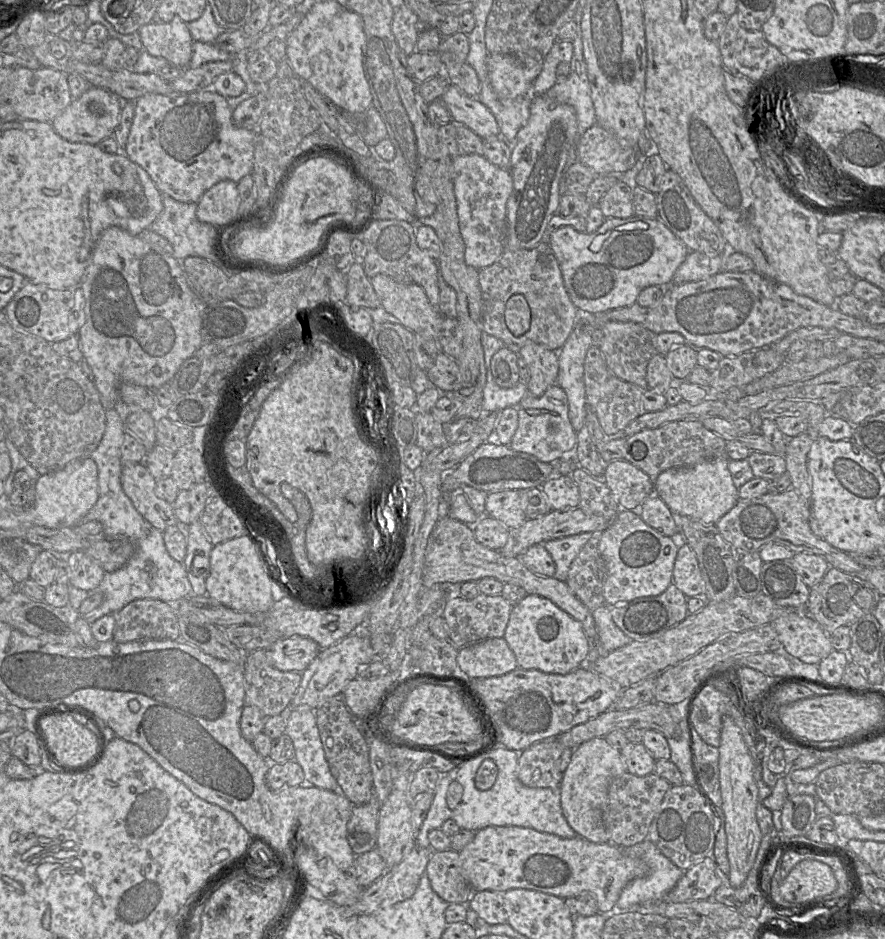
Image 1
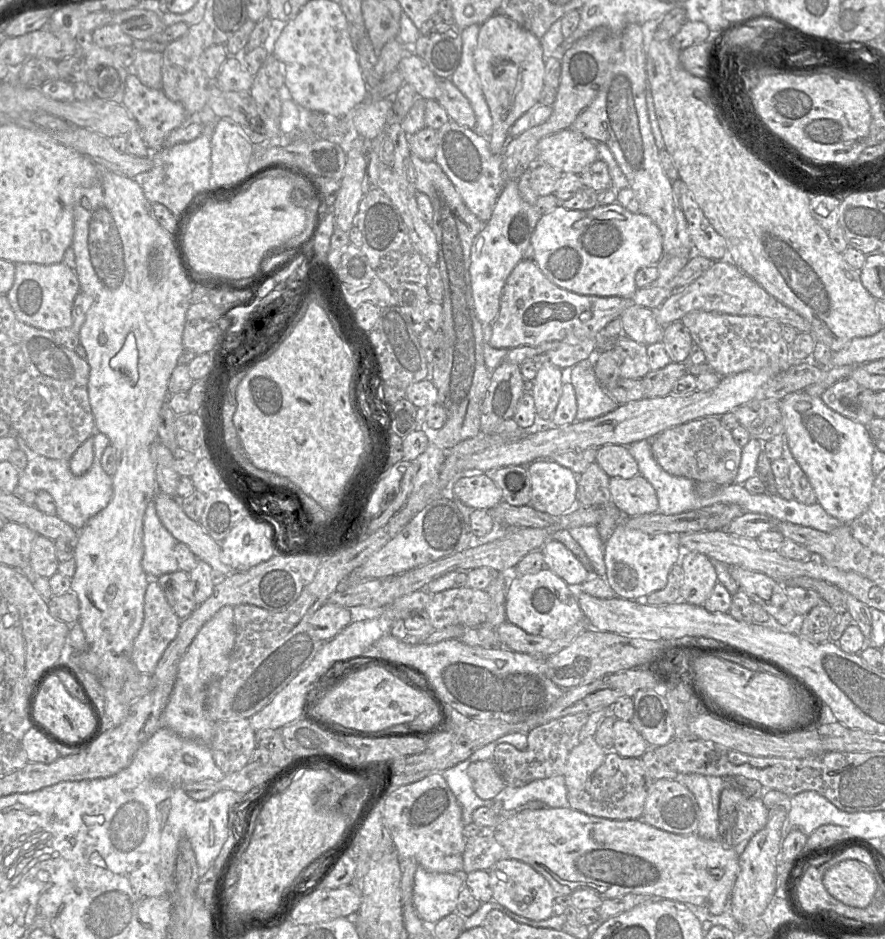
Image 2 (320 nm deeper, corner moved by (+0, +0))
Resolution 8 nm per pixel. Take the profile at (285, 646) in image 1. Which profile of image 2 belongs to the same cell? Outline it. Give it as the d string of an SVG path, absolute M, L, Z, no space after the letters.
M324 603L309 619L313 635L320 641L330 641L352 622L348 608Z

